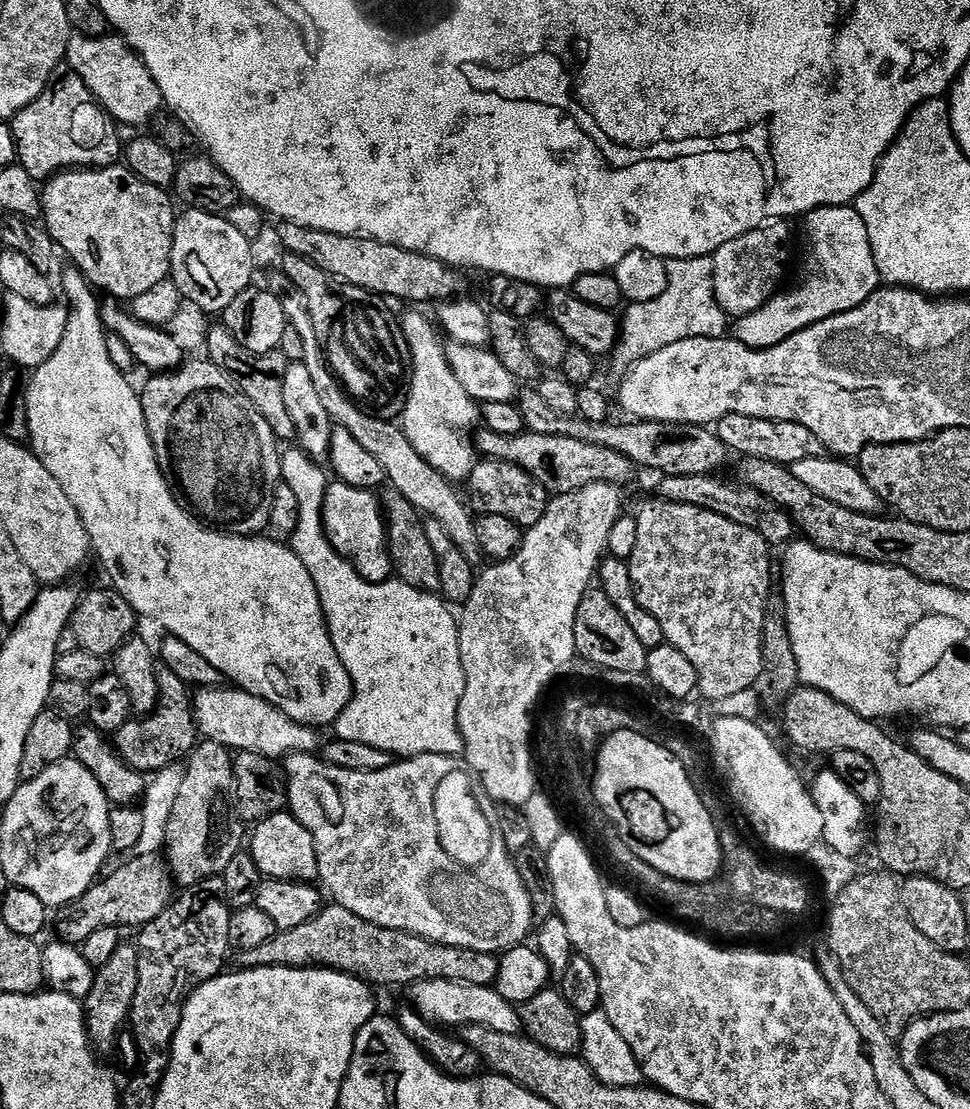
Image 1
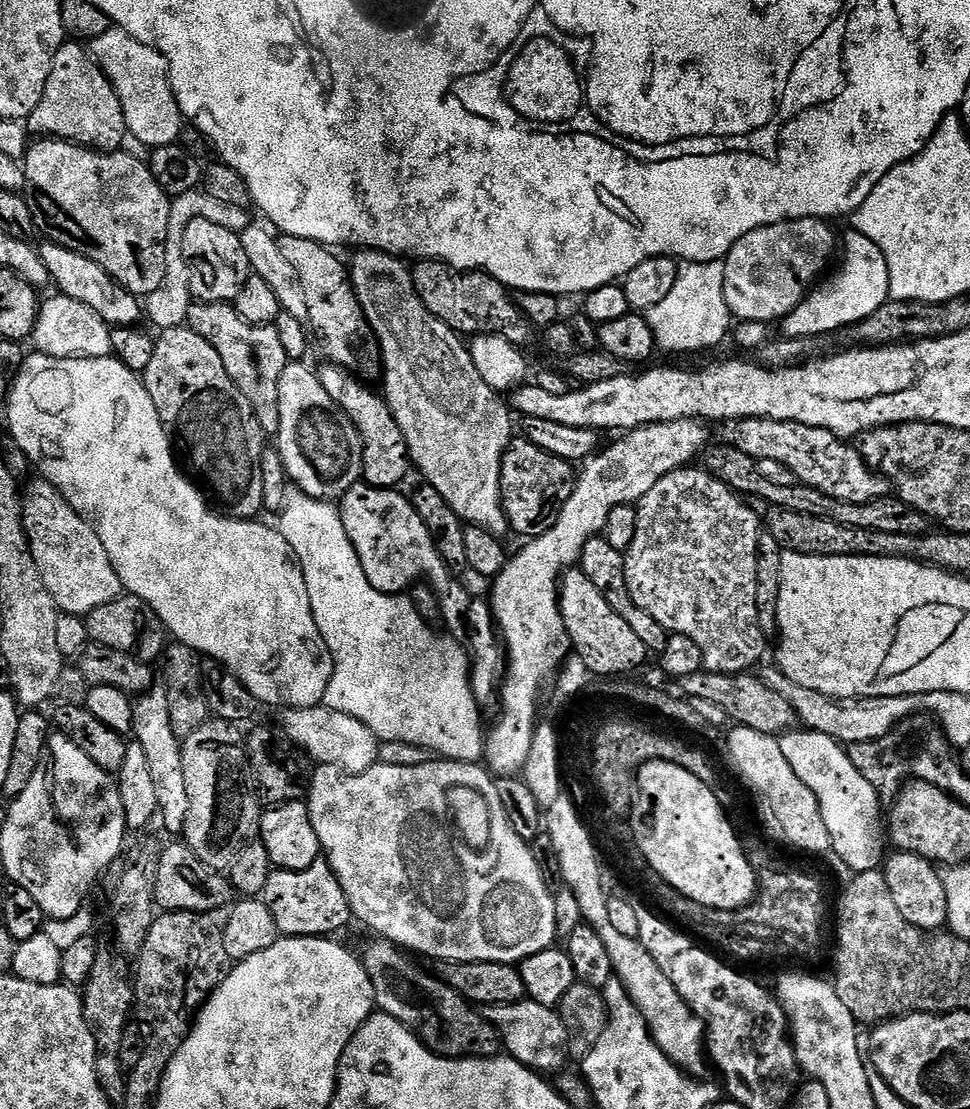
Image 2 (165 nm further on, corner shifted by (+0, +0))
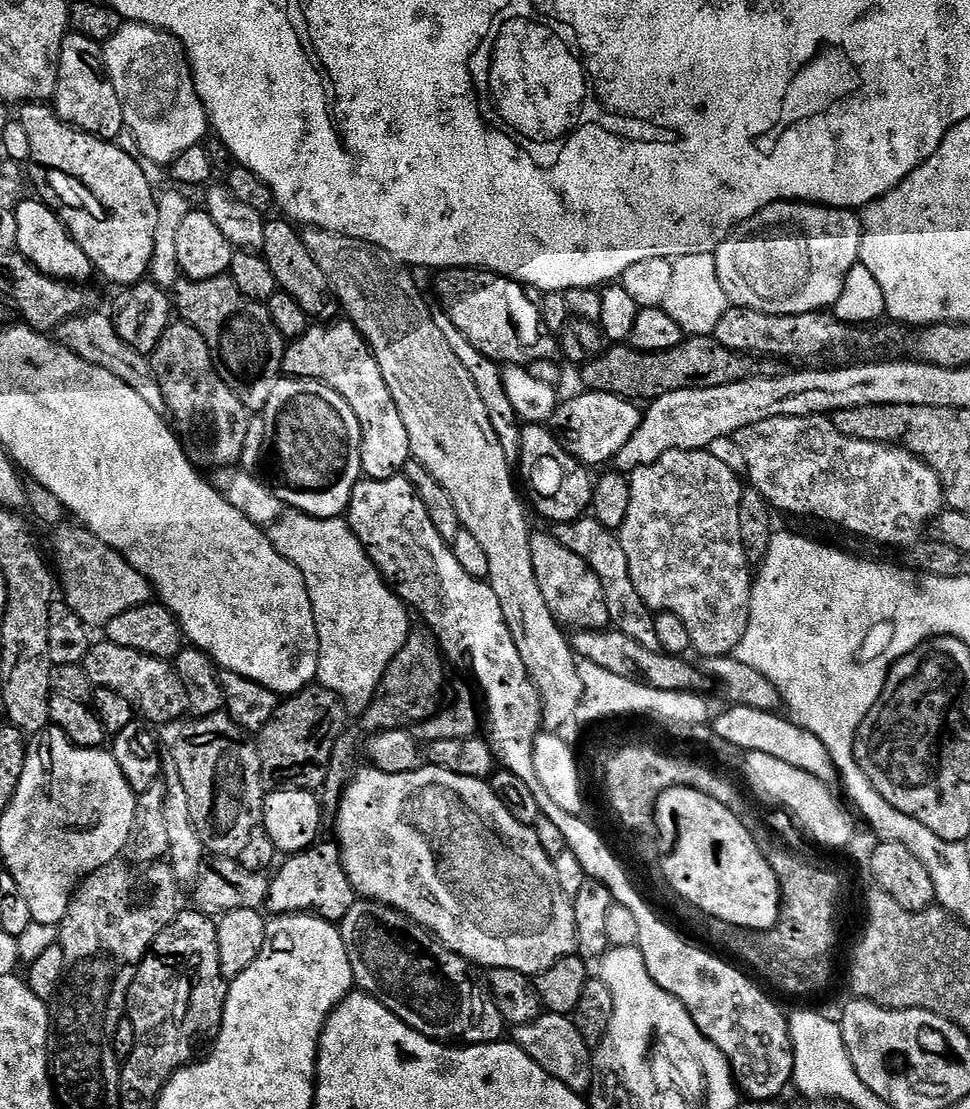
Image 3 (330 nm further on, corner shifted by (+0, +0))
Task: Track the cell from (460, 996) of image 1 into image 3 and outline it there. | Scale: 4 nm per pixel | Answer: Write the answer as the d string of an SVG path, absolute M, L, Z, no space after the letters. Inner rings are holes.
M553 1012L541 1014L529 1024L515 1029L514 1043L519 1046L542 1070L549 1072L572 1092L587 1093L594 1084L593 1053L584 1041L572 1016L559 1016Z

